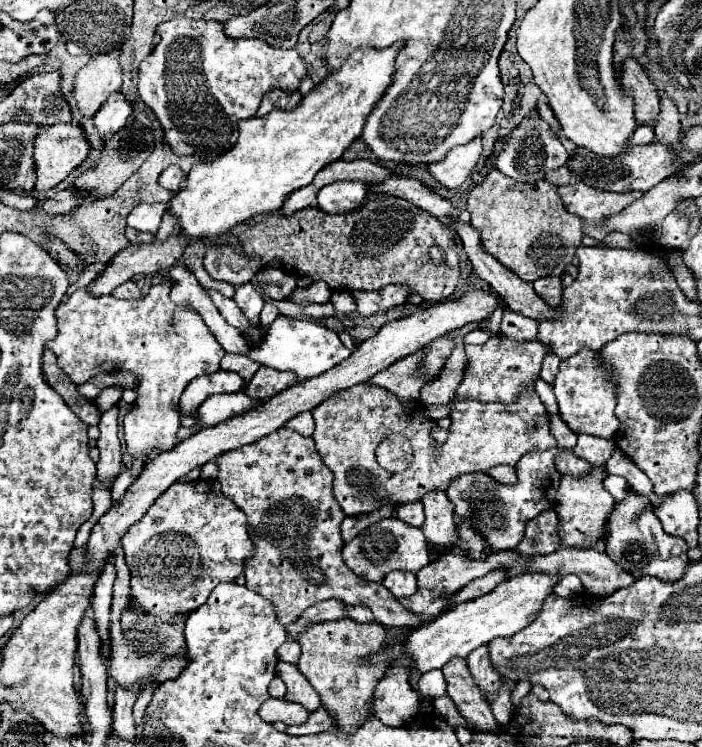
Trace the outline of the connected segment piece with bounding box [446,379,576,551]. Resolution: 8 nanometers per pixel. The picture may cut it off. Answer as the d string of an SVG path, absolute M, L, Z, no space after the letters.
M538 379L534 389L536 389L538 395L542 395L542 403L548 409L550 433L556 439L556 447L552 447L548 451L538 451L538 449L536 451L528 451L516 463L518 481L514 485L498 483L492 477L488 477L486 473L468 473L468 475L460 475L456 481L452 481L452 485L446 491L448 499L454 505L456 517L460 521L470 519L472 521L472 529L478 535L482 535L484 541L488 541L488 547L492 551L514 549L524 537L526 521L554 507L554 495L556 495L556 489L558 489L560 479L562 479L562 473L556 469L556 455L560 451L572 451L574 445L576 445L576 433L572 433L572 429L568 429L568 425L564 425L564 421L560 419L558 405L556 405L556 411L554 411L552 385L546 385L542 379Z

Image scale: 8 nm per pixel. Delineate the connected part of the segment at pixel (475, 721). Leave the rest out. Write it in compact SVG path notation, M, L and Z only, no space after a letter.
M452 659L442 669L446 683L448 683L448 695L456 703L460 715L480 731L496 731L498 723L492 717L490 705L484 701L480 689L474 685L474 679L468 671L468 665L464 659Z

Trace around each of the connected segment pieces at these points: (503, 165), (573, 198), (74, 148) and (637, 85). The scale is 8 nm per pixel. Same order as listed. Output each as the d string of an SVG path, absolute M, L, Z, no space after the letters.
M542 119L534 121L522 121L514 131L512 139L508 141L508 147L498 155L496 159L496 169L506 173L508 177L520 181L520 183L536 183L544 179L544 175L552 169L558 169L566 163L568 153L562 147L562 143L550 133L548 125Z
M582 181L564 185L558 189L558 193L566 211L582 219L584 234L598 242L604 242L606 235L612 232L604 223L604 219L614 213L620 213L624 207L642 197L642 191L626 191L626 193L598 191L590 185L584 185Z
M60 123L42 127L36 137L34 147L34 161L36 161L36 189L48 191L54 185L58 185L62 179L66 179L88 155L88 143L84 139L84 133L80 131L78 123Z
M626 59L622 65L622 85L624 93L632 93L634 115L638 125L656 125L656 113L660 113L660 97L656 87L650 83L642 65L634 59Z

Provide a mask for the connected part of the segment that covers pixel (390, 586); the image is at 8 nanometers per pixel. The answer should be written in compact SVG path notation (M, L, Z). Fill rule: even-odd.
M392 571L384 577L382 585L398 599L410 597L412 593L416 593L416 575L404 571Z

